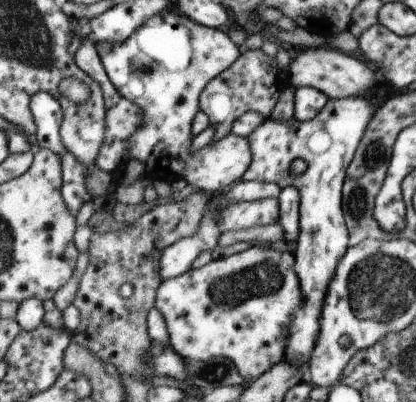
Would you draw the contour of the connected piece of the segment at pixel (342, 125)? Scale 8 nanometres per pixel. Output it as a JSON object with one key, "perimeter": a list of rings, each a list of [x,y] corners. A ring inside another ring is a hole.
{"perimeter":[[[380,81],[379,86],[373,88],[373,92],[363,94],[363,96],[351,96],[339,98],[337,100],[328,99],[326,105],[311,119],[299,122],[297,118],[289,118],[285,122],[278,119],[264,118],[263,122],[246,137],[250,147],[250,166],[242,174],[244,181],[255,179],[259,182],[275,183],[279,188],[294,186],[298,190],[301,204],[298,205],[299,234],[295,245],[295,274],[300,280],[302,288],[303,302],[299,302],[299,310],[295,310],[294,317],[291,318],[290,340],[287,341],[286,350],[282,360],[295,364],[308,364],[311,350],[315,346],[317,334],[319,334],[319,316],[321,316],[321,304],[325,298],[325,290],[329,280],[335,274],[335,266],[341,260],[349,246],[349,231],[346,229],[341,210],[341,187],[345,178],[345,171],[351,162],[353,153],[361,140],[361,135],[365,132],[369,120],[373,114],[377,113],[388,97],[394,91],[384,82]],[[299,158],[305,162],[307,168],[303,174],[293,176],[289,172],[289,164]]]}

